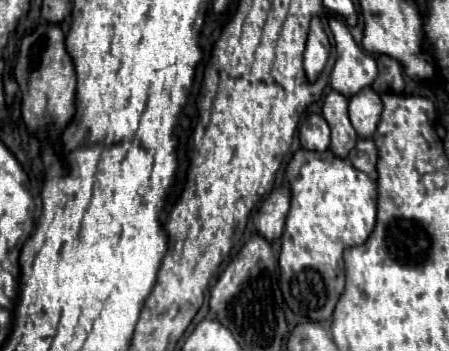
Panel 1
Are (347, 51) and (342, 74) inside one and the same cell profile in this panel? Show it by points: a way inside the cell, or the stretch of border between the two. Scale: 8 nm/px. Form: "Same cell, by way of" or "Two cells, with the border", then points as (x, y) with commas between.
Same cell, by way of (346, 63)

